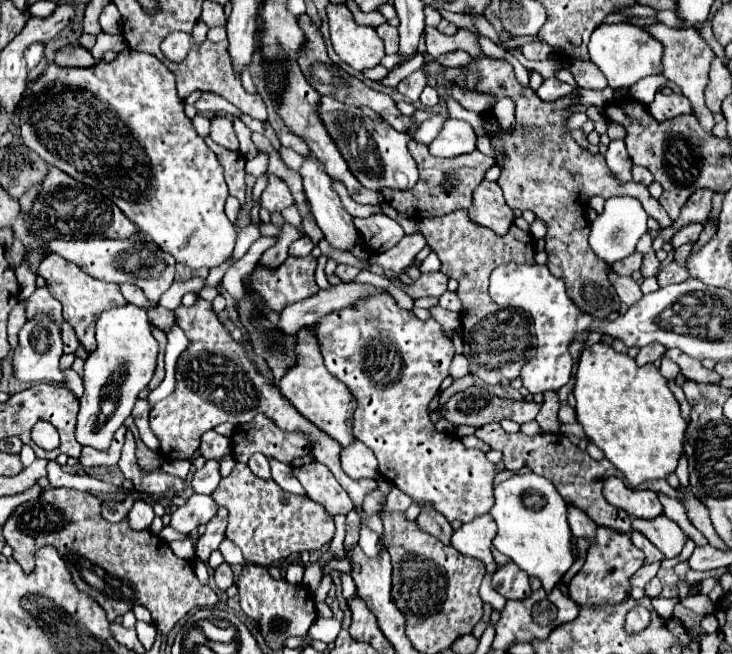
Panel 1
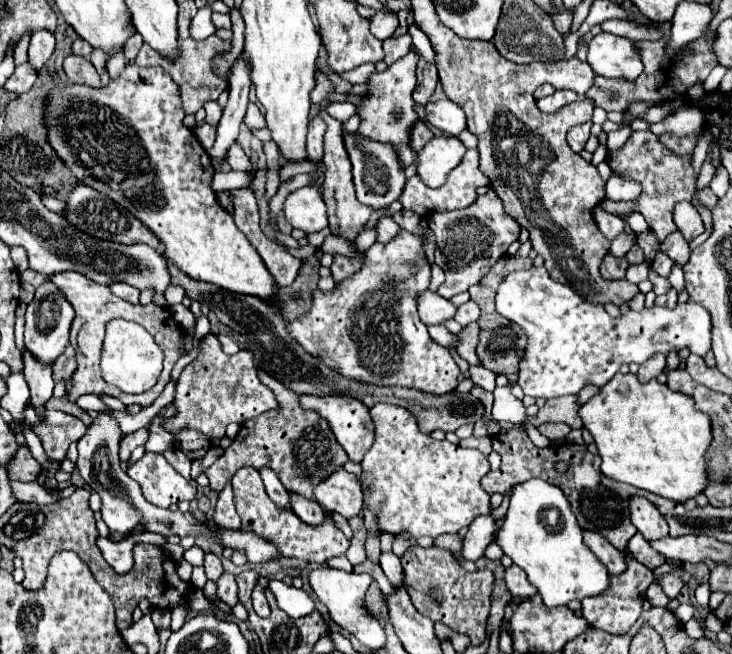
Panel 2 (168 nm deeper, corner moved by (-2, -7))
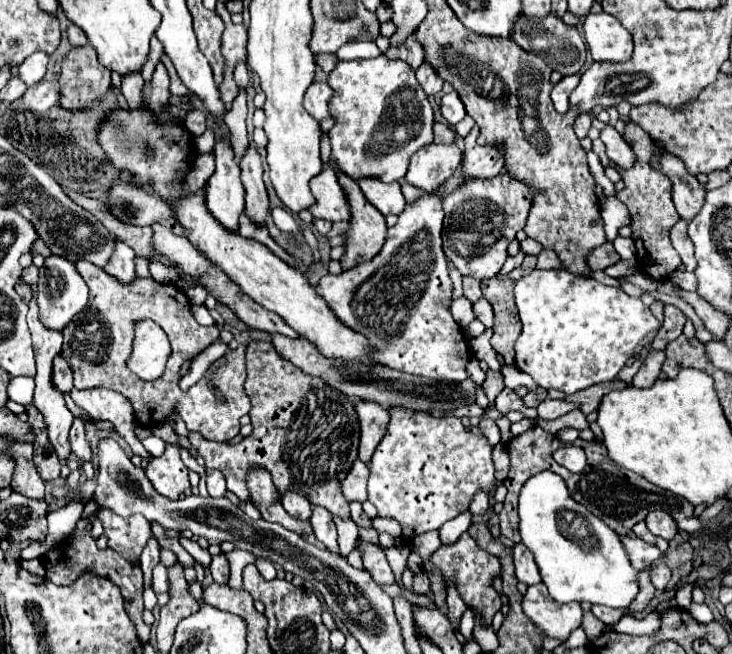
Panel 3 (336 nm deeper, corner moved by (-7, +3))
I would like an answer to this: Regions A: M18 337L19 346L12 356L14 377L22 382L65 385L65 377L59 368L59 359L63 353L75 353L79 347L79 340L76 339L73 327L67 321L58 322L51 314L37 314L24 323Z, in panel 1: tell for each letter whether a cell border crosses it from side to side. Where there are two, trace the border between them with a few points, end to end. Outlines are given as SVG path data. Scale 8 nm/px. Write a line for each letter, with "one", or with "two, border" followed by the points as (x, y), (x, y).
A: two, border (61, 323), (60, 336), (64, 352)

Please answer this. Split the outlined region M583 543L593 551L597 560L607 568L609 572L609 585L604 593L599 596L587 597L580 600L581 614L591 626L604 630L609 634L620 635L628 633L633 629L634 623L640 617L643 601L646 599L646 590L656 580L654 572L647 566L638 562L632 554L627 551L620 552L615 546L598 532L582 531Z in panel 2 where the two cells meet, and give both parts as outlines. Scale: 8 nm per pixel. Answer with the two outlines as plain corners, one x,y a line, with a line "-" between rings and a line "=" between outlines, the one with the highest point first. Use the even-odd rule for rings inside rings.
582,531
583,543
593,551
597,560
607,568
609,575
621,574
625,570
624,552
617,550
615,546
598,532
=
624,551
624,561
624,572
609,576
608,589
605,589
604,593
580,600
580,611
585,621
598,630
614,635
626,634
629,629
633,629
642,612
641,604
646,599
646,590
656,580
654,572
638,562
632,554
627,554
627,551

